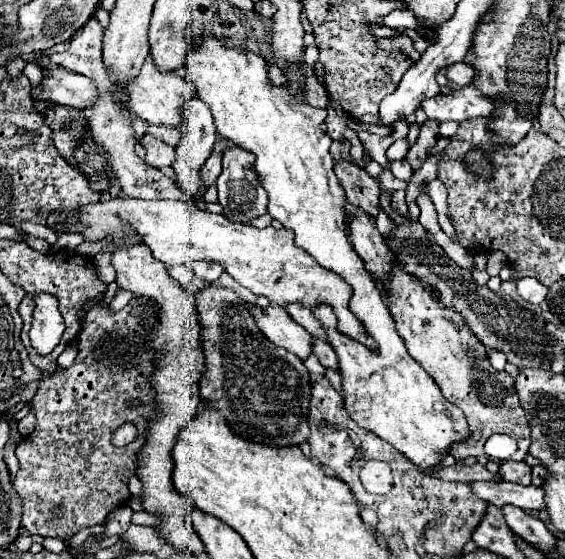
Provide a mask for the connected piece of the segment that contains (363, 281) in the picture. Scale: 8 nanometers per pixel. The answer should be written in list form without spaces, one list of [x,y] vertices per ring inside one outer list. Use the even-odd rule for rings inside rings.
[[[208,36],[202,40],[202,48],[188,54],[186,66],[190,70],[188,80],[212,110],[218,134],[256,156],[254,170],[260,186],[268,192],[268,214],[292,230],[294,242],[320,266],[344,276],[354,290],[350,310],[374,338],[378,350],[368,350],[358,340],[338,332],[338,318],[328,304],[312,308],[338,356],[346,412],[360,428],[390,442],[418,468],[438,466],[450,444],[466,438],[470,430],[462,410],[442,396],[432,376],[408,354],[376,280],[364,270],[362,258],[352,248],[344,220],[346,194],[342,194],[330,154],[332,138],[322,130],[328,110],[298,102],[274,86],[268,78],[266,60],[248,46],[226,48]]]

